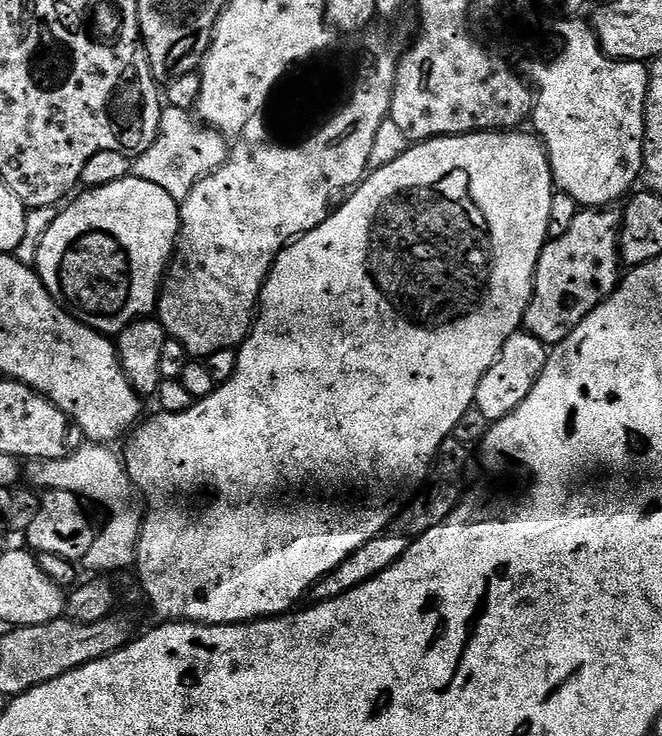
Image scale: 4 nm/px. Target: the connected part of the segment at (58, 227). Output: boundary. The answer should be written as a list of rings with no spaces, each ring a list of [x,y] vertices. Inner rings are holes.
[[[130,174],[118,182],[110,182],[110,186],[81,191],[75,199],[65,203],[57,211],[50,230],[46,230],[42,246],[38,246],[38,258],[34,267],[57,304],[86,326],[112,338],[127,324],[153,315],[172,253],[176,250],[178,233],[178,201],[170,198],[162,186],[154,186],[154,182],[146,182]]]

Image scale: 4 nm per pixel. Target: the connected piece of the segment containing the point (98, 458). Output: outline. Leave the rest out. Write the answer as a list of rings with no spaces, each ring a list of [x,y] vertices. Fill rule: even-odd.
[[[91,442],[83,445],[60,460],[50,460],[39,465],[32,480],[40,490],[54,492],[72,492],[85,501],[93,500],[104,507],[108,515],[108,525],[97,535],[94,546],[82,558],[82,564],[89,568],[92,574],[112,574],[115,568],[131,569],[136,562],[136,549],[140,546],[142,531],[142,516],[136,513],[137,501],[134,499],[134,489],[119,455],[111,451],[111,447]],[[132,496],[133,500],[132,501]],[[136,503],[136,504],[135,504]]]

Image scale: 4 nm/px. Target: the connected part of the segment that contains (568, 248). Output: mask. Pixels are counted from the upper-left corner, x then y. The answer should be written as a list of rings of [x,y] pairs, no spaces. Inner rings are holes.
[[[615,207],[585,208],[574,218],[570,230],[562,234],[562,238],[554,238],[545,244],[538,258],[536,279],[532,281],[532,297],[524,311],[523,331],[534,334],[542,343],[549,346],[561,344],[607,296],[616,290],[622,279],[622,261],[620,258],[620,221],[621,213]]]

